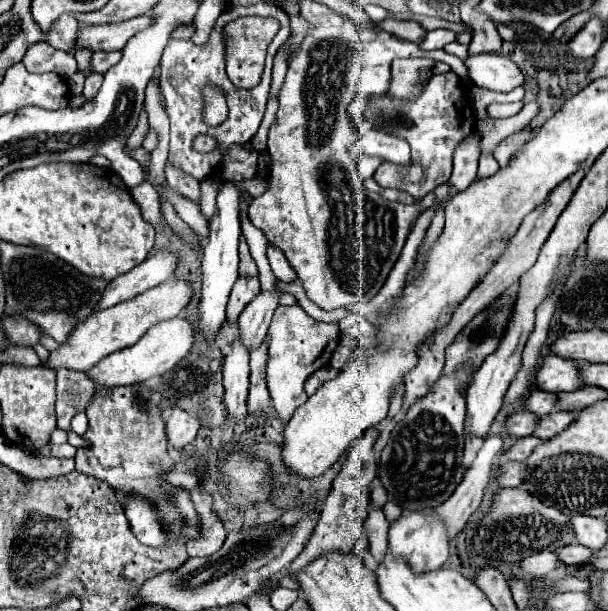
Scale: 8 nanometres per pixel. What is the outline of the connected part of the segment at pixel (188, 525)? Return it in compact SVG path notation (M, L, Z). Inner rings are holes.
M142 384L98 390L92 404L86 408L90 428L82 436L90 446L78 448L76 470L106 482L120 496L140 496L152 506L164 530L172 534L170 542L188 542L202 534L200 516L196 514L190 494L164 480L164 474L174 468L174 460L166 450L164 424L156 404L148 402L150 390Z

